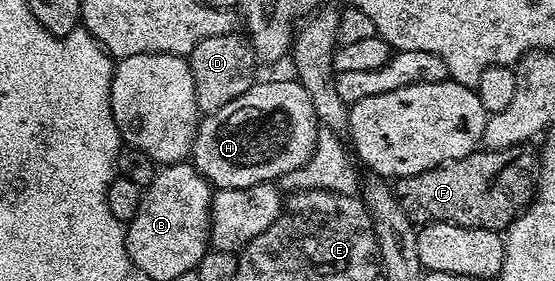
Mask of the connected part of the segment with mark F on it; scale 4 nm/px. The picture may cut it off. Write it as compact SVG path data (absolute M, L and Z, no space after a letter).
M522 145L502 151L478 149L467 157L396 180L391 194L415 225L454 223L501 233L528 207L535 194L535 168L539 159L531 148Z

